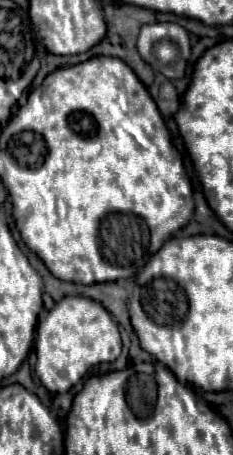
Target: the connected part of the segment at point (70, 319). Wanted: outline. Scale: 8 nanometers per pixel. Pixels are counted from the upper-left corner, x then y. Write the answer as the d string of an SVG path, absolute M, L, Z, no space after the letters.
M63 297L43 317L37 327L35 339L37 365L35 373L51 393L65 393L73 387L89 369L103 361L115 361L121 353L119 327L97 301L87 297Z

